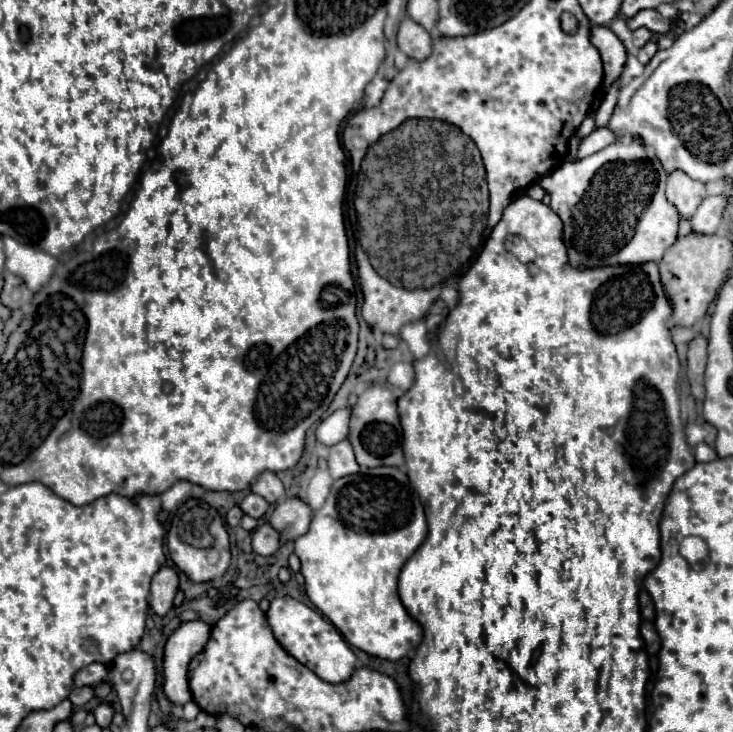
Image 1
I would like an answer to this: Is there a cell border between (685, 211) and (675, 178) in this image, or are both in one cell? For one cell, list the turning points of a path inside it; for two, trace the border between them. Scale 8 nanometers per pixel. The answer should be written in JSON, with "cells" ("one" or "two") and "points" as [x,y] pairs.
{"cells":"one","points":[[678,195]]}

